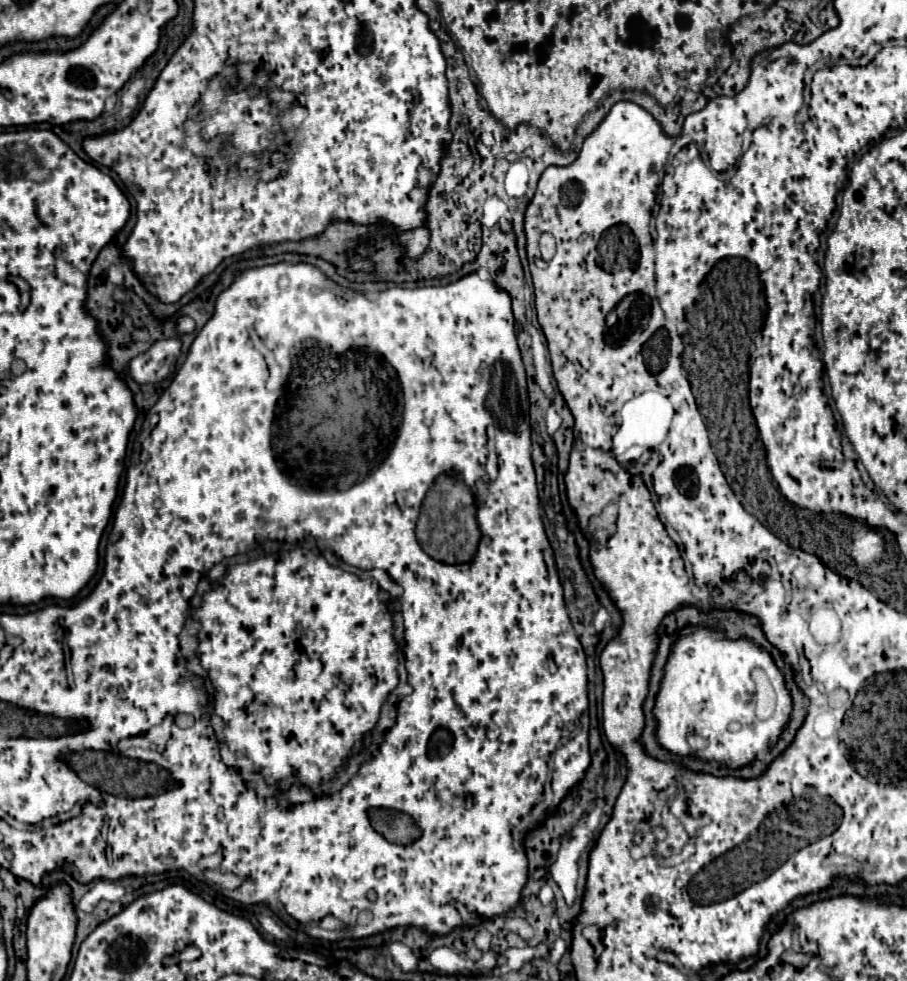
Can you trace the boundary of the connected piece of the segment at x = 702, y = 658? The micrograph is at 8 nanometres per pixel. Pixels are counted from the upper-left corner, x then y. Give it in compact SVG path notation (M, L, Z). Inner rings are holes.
M685 628L681 634L677 634L677 646L673 646L673 654L669 656L669 662L665 666L665 678L661 680L661 690L657 694L655 702L655 718L657 718L657 740L663 748L667 748L673 754L685 756L691 754L689 736L699 734L707 740L707 746L701 752L695 752L697 756L717 762L719 766L731 766L741 768L749 764L759 752L767 752L771 744L779 740L781 730L785 728L791 712L791 696L785 688L783 674L773 664L771 656L753 644L751 640L727 640L721 632L709 630L709 628ZM753 670L763 670L775 690L775 710L767 720L759 720L755 714L755 682L751 678Z

